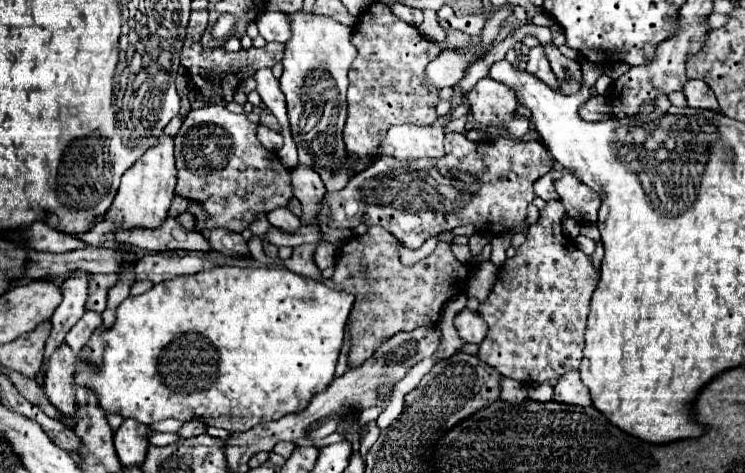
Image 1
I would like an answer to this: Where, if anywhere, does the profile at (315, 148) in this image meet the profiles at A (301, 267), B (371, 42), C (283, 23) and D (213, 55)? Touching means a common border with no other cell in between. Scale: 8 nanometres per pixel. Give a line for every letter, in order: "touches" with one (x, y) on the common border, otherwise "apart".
A: apart
B: touches (346, 99)
C: touches (290, 29)
D: touches (283, 53)

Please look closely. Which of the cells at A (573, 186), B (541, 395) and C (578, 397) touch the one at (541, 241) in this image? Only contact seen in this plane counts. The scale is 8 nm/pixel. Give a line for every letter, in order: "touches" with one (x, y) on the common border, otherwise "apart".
A: touches (563, 206)
B: touches (541, 383)
C: touches (565, 373)

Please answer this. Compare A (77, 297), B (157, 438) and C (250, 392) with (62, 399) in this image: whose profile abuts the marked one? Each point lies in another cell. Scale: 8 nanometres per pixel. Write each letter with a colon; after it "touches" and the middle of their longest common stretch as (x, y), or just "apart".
A: touches (48, 362)
B: apart
C: touches (73, 379)

